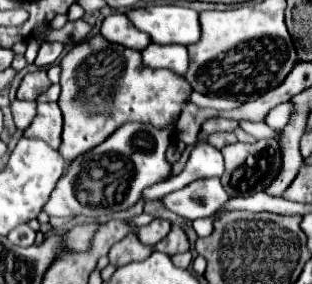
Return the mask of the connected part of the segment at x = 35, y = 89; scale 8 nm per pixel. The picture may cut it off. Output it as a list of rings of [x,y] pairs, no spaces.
[[[45,69],[27,73],[17,89],[17,99],[25,99],[25,101],[35,101],[43,91],[47,91],[51,87],[51,81],[47,77]]]

